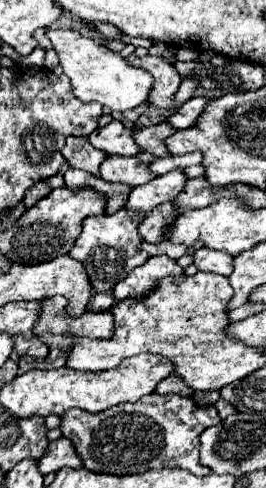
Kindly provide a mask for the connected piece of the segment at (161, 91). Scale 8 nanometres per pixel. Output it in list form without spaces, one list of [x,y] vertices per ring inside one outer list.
[[[152,55],[136,59],[132,65],[146,69],[154,77],[154,85],[150,91],[150,103],[158,109],[174,111],[176,105],[172,103],[172,97],[182,81],[182,77],[176,73],[176,69],[162,57],[152,57]]]

